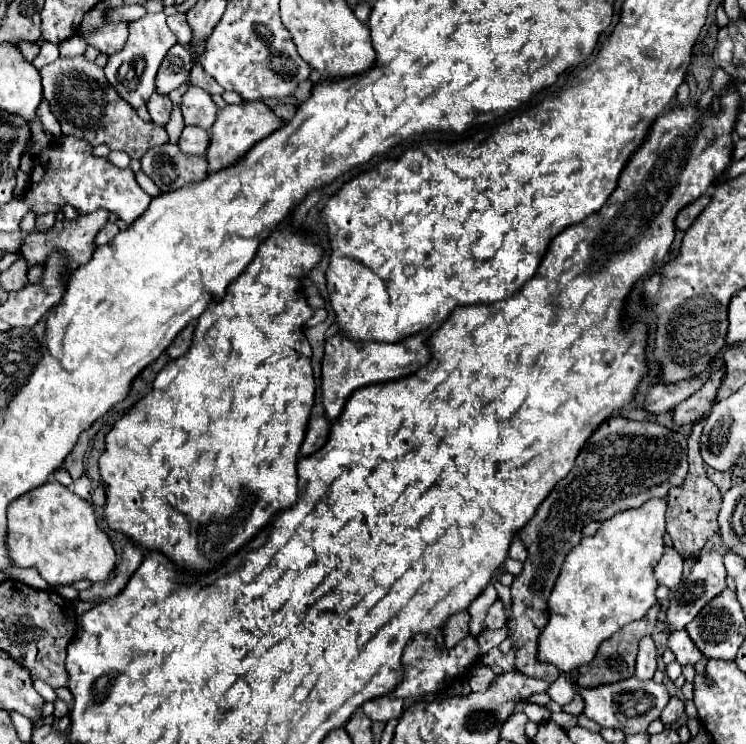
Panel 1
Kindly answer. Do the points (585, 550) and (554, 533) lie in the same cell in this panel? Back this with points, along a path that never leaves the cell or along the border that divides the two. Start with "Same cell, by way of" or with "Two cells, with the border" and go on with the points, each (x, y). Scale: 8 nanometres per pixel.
Two cells, with the border (550, 605), (548, 597), (551, 595), (551, 590), (559, 577), (565, 556), (584, 537)

